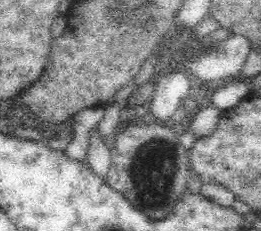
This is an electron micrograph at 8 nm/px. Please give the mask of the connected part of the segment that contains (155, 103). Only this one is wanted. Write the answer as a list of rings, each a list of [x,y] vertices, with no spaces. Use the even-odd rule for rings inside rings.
[[[168,70],[160,74],[160,80],[156,80],[156,88],[151,99],[149,118],[158,123],[170,124],[172,114],[191,92],[192,82],[188,74],[182,74],[178,70]]]

